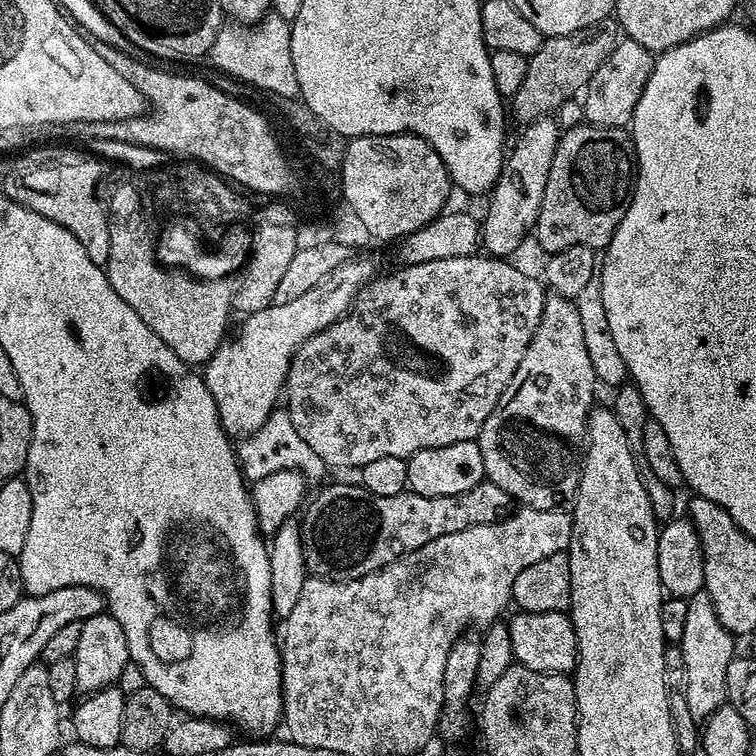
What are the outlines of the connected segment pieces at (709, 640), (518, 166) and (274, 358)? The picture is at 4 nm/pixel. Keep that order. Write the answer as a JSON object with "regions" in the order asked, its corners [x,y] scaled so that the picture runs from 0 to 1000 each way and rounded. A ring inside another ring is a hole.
{"regions":[[[[926,782],[909,790],[907,829],[902,832],[902,844],[897,856],[902,860],[905,896],[907,897],[907,934],[913,934],[913,944],[923,955],[931,955],[942,942],[960,931],[960,881],[971,870],[975,848],[968,837],[950,823],[950,812],[944,812],[944,799],[939,796],[937,784]]],[[[721,156],[704,164],[692,165],[687,171],[688,181],[683,192],[673,194],[669,201],[667,222],[651,247],[646,265],[646,282],[638,286],[638,328],[644,337],[657,341],[676,340],[676,333],[693,317],[693,311],[702,308],[709,300],[712,278],[717,272],[717,257],[722,257],[722,235],[728,235],[728,214],[733,214],[733,198],[741,187],[742,165],[734,164],[734,157]]],[[[462,344],[447,357],[442,357],[429,370],[421,373],[405,389],[394,389],[389,399],[373,399],[361,402],[354,407],[348,407],[340,413],[329,413],[321,419],[323,430],[317,434],[317,440],[312,446],[298,448],[291,456],[291,462],[282,468],[275,480],[269,483],[267,496],[270,508],[278,516],[283,526],[283,537],[291,549],[291,557],[298,571],[307,579],[321,579],[332,571],[339,571],[347,558],[366,538],[365,528],[372,528],[373,520],[378,513],[381,501],[381,481],[386,478],[386,468],[415,442],[421,442],[429,434],[434,434],[443,423],[448,423],[464,409],[468,401],[468,393],[475,388],[483,376],[493,369],[492,349],[487,344]]]]}

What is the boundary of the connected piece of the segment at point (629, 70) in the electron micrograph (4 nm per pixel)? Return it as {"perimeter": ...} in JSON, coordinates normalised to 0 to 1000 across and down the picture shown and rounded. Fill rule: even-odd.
{"perimeter":[[[829,50],[816,52],[812,66],[791,87],[786,103],[780,103],[776,116],[771,118],[772,153],[780,164],[798,169],[829,171],[836,163],[836,152],[844,140],[844,130],[849,130],[849,119],[854,119],[854,108],[862,97],[864,70],[854,67],[844,56]]]}

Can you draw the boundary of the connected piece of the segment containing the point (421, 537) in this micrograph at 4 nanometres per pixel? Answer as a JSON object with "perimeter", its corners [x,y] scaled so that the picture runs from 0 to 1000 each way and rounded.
{"perimeter":[[[644,632],[627,648],[583,656],[560,656],[537,648],[516,659],[500,659],[466,640],[439,640],[426,647],[401,673],[402,749],[414,763],[451,770],[472,767],[520,746],[538,730],[563,722],[563,717],[574,717],[574,712],[668,688],[680,672],[677,656]]]}

